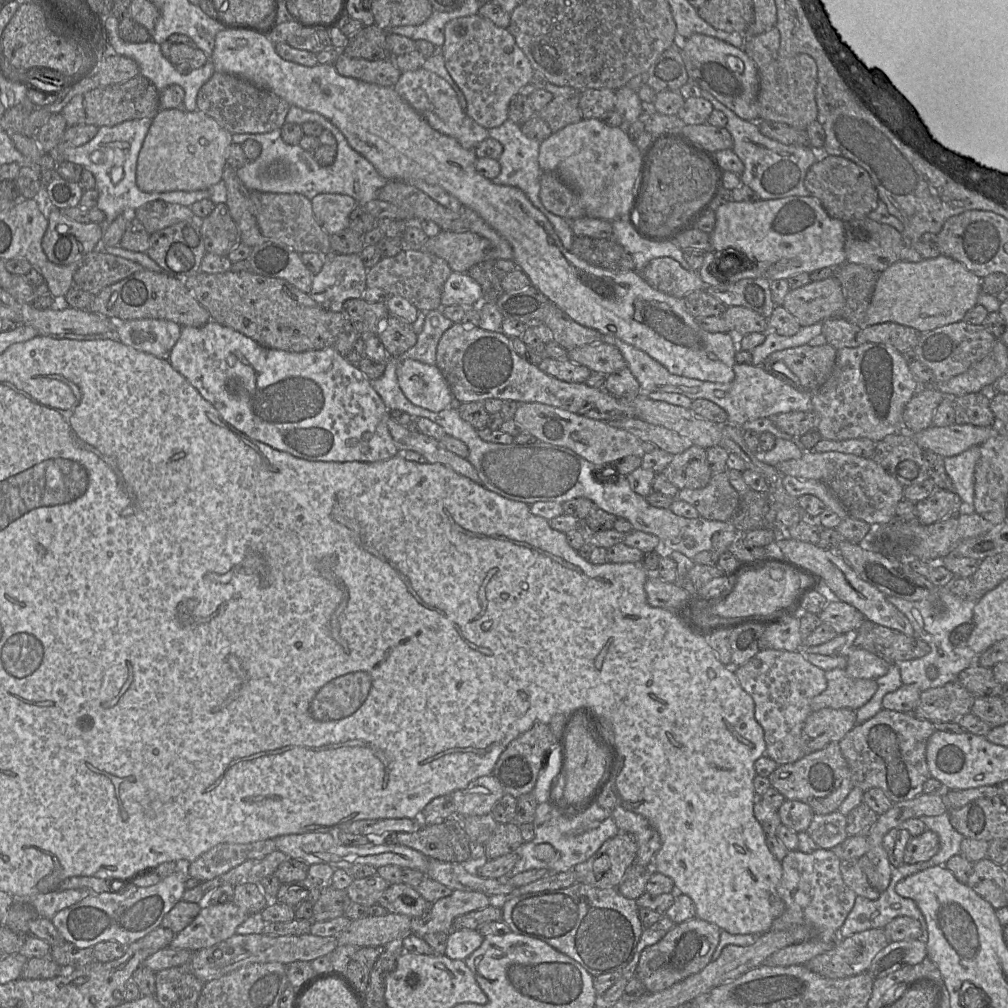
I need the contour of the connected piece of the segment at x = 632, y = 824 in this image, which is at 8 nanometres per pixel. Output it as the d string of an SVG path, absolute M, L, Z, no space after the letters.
M620 804L614 807L611 816L615 820L619 832L630 833L634 836L638 845L635 864L652 865L654 855L661 846L659 833L645 817L623 808Z

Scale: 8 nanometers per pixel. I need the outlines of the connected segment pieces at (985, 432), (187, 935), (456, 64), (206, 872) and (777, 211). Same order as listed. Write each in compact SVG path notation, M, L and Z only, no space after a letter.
M954 423L945 427L931 425L911 435L922 450L931 450L944 458L958 455L972 446L980 446L999 431L999 425L978 427Z
M203 902L200 906L201 910L197 917L190 925L174 936L170 948L198 951L216 945L236 934L237 927L249 916L232 902L221 904Z
M479 14L450 20L445 25L444 36L445 41L441 47L441 53L445 67L465 96L467 115L486 129L500 126L508 119L511 99L519 94L523 86L531 83L533 68L529 60L507 28L498 27Z
M273 839L246 844L221 843L191 862L188 876L200 882L212 880L247 860L262 859L276 849Z
M812 196L759 199L755 202L731 200L715 210L715 217L715 227L709 234L710 250L705 252L704 261L697 271L706 286L735 283L746 278L764 278L769 281L787 279L799 273L810 274L822 268L839 268L846 263L844 222L831 218L820 202Z

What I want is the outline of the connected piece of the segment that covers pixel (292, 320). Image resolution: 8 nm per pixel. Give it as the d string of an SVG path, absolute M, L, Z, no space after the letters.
M249 270L226 271L208 274L197 272L186 278L184 284L196 300L209 312L211 319L251 338L262 346L289 352L304 352L333 347L338 335L348 326L344 312L334 312L321 307L309 294L289 282L257 275Z

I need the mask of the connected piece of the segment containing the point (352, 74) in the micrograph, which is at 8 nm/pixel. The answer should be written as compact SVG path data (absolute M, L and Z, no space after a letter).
M341 50L334 67L341 76L383 87L393 87L402 74L392 63L392 56L389 59L366 60L349 57Z

